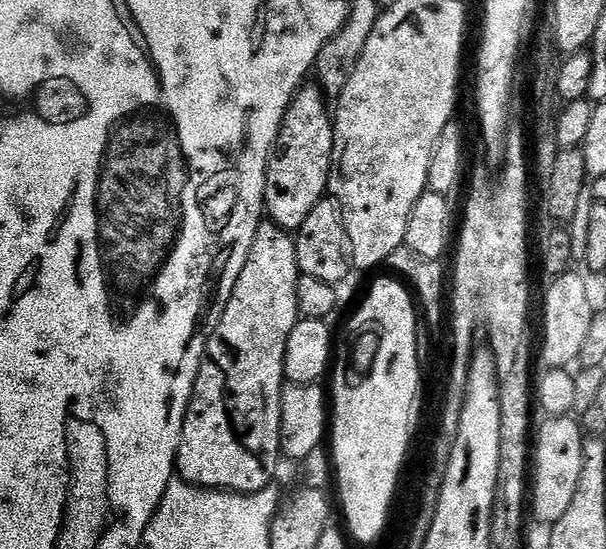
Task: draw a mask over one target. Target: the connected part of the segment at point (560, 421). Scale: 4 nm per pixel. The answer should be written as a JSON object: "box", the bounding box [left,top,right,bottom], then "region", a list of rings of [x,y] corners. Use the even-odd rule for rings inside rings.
{"box":[531,417,584,522],"region":[[[576,417],[553,418],[535,434],[535,449],[531,454],[531,514],[541,522],[559,521],[575,497],[584,466],[584,446],[581,426]]]}

